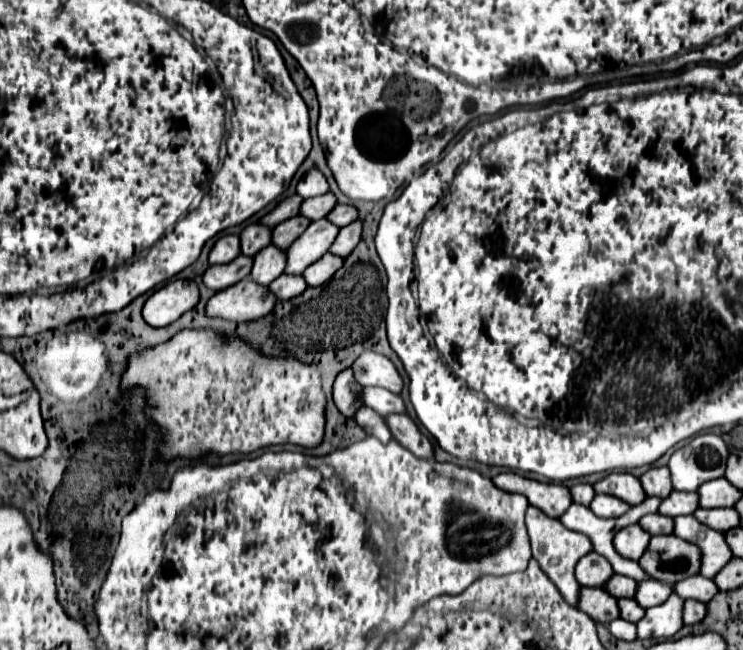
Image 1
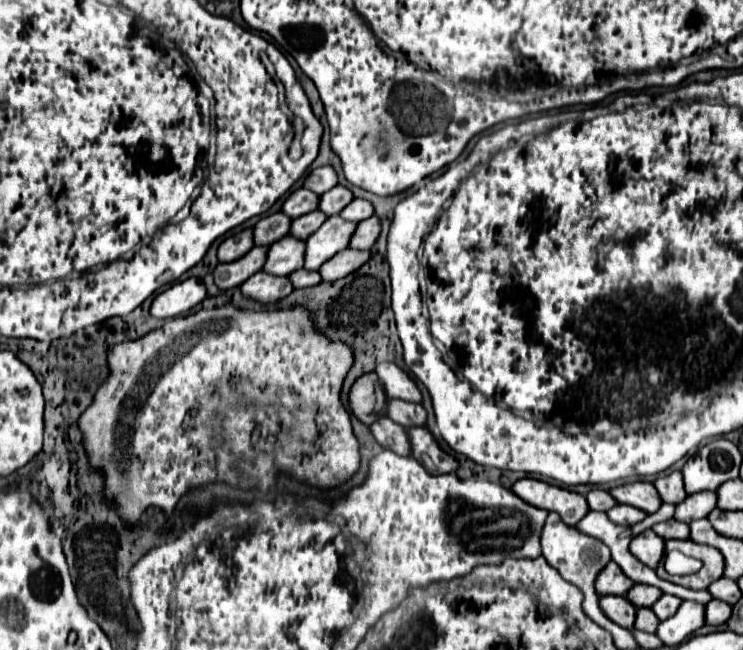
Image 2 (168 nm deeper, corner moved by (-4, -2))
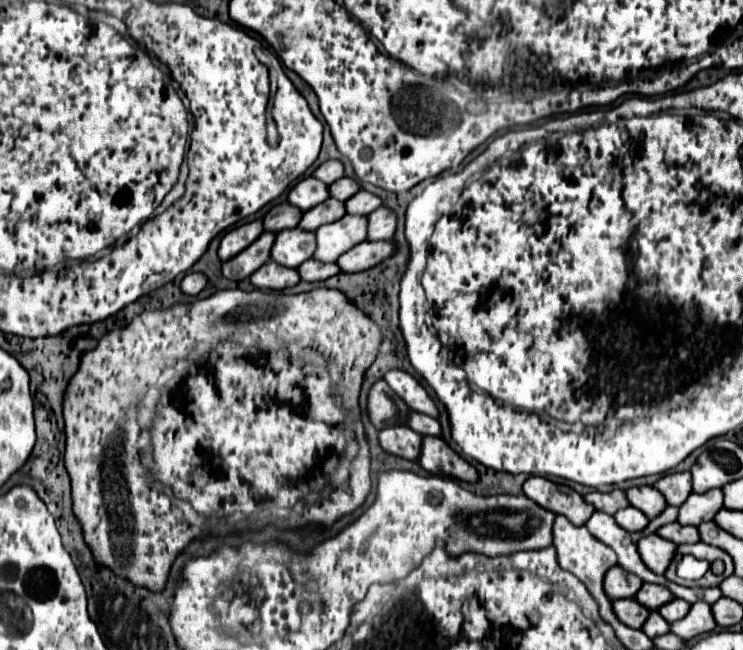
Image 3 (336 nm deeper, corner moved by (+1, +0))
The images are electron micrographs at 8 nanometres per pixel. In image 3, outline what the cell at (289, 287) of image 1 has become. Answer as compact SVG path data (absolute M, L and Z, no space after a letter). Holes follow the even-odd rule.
M308 259L298 267L302 281L326 281L328 277L336 275L340 269L334 263L320 263L316 259Z

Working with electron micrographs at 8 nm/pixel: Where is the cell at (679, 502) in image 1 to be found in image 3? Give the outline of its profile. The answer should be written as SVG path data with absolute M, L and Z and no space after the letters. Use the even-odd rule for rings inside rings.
M712 489L702 495L692 493L680 505L678 523L680 525L700 525L702 521L710 521L720 507L722 507L722 491L720 489Z

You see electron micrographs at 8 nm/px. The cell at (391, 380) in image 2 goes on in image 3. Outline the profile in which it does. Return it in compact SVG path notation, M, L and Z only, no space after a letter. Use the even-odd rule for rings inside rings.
M390 369L384 375L384 381L392 387L392 391L414 411L426 413L430 417L438 417L438 409L434 405L434 401L428 397L426 389L406 371L398 371L398 369Z

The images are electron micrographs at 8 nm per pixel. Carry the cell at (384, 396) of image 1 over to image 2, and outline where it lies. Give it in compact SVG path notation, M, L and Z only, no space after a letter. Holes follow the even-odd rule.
M389 399L387 413L395 423L403 425L405 429L425 427L425 423L427 423L427 411L419 403L409 403L409 401L401 401L401 399Z

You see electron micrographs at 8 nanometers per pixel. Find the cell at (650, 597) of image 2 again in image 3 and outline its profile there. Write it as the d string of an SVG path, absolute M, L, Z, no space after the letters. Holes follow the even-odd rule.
M644 583L634 599L636 599L640 605L646 605L646 609L656 611L656 609L660 609L666 601L672 601L674 597L672 597L672 593L670 593L666 587L662 587L662 585Z

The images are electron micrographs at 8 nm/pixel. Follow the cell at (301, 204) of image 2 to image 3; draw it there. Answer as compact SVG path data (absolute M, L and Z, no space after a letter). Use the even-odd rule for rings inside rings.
M306 177L300 183L296 183L290 193L288 193L288 203L298 207L300 211L308 211L314 205L326 201L328 195L328 185L324 185L322 181L314 179L314 177Z

